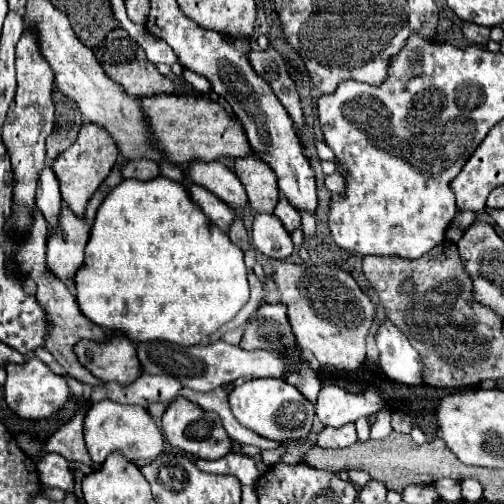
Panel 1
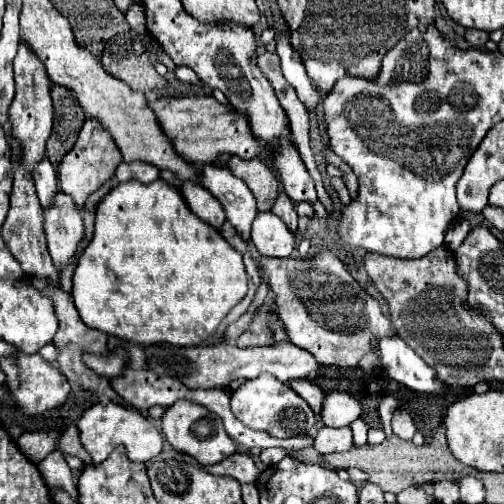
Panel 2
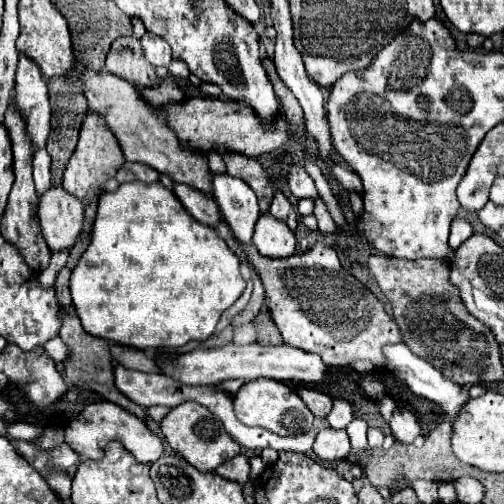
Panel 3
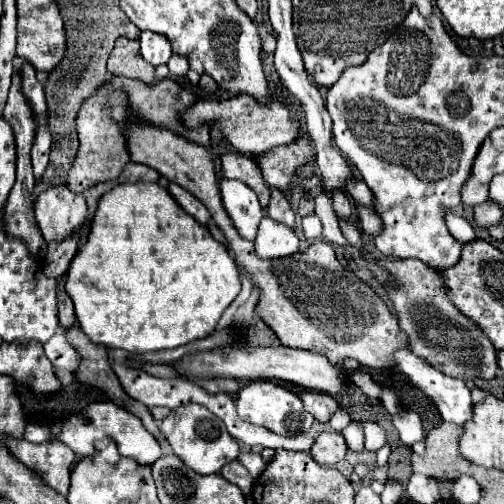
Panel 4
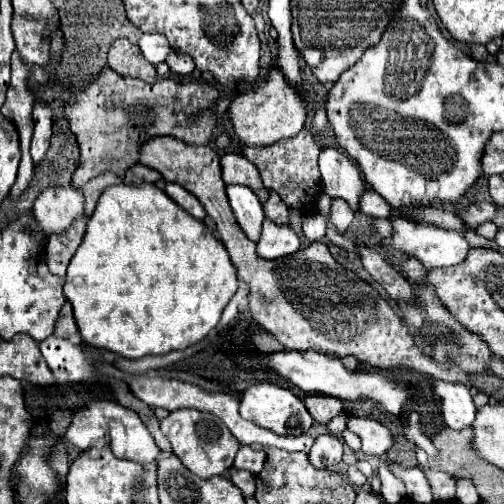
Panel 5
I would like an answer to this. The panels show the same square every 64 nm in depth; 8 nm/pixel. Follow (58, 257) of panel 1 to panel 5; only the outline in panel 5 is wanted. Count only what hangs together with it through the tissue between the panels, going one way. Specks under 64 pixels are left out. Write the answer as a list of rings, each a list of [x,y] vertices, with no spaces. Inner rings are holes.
[[[72,186],[46,188],[34,202],[32,214],[46,236],[64,232],[74,220],[84,216],[84,196]]]

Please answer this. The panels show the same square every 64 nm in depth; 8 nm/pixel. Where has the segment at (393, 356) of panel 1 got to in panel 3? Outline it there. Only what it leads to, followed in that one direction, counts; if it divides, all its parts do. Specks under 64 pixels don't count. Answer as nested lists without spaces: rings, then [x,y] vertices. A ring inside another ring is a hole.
[[[404,342],[384,346],[384,356],[386,356],[386,368],[394,374],[394,378],[406,382],[408,388],[416,396],[422,396],[422,398],[428,398],[428,400],[440,404],[442,410],[444,410],[444,414],[450,416],[450,418],[454,418],[460,412],[460,408],[466,404],[466,400],[470,398],[468,392],[462,390],[462,386],[454,384],[452,380],[446,380],[440,370],[436,370],[432,364],[428,364],[426,360],[422,360],[420,356],[416,356]]]

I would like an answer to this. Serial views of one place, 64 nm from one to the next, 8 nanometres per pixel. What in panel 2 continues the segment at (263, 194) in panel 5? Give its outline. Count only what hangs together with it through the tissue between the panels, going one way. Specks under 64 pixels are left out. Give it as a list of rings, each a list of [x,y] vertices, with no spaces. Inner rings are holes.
[[[232,156],[228,166],[236,176],[240,176],[246,182],[250,192],[256,196],[258,212],[270,212],[278,196],[278,180],[266,166],[266,162],[260,158],[242,160],[238,156]]]

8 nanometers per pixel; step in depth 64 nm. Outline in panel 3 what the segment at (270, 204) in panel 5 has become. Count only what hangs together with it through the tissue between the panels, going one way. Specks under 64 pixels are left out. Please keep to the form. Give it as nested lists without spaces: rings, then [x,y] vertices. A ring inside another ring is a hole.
[[[280,190],[276,192],[276,196],[272,200],[272,206],[270,206],[270,214],[274,218],[278,218],[278,220],[284,220],[290,230],[296,230],[296,226],[298,226],[298,214],[296,214],[294,206],[290,204],[290,200],[286,198],[284,192],[280,192]]]

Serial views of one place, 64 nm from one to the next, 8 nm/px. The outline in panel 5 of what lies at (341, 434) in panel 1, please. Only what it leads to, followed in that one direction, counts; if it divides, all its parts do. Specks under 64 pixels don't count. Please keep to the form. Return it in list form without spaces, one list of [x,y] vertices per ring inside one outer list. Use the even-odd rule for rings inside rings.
[[[322,434],[314,440],[310,460],[316,468],[332,468],[342,460],[342,454],[344,454],[344,442],[338,436]]]

